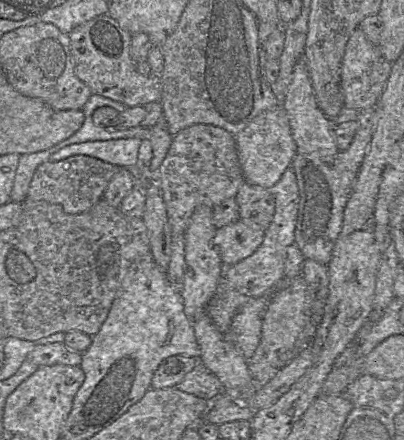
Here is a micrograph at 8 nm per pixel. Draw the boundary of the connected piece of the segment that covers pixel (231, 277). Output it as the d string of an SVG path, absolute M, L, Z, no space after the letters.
M289 166L280 180L271 188L267 188L275 199L273 220L265 230L260 247L249 257L232 266L222 264L222 273L216 291L206 308L217 328L224 334L228 333L236 311L254 298L269 294L274 290L284 275L284 262L287 248L295 243L295 226L299 207L299 189L294 170Z

